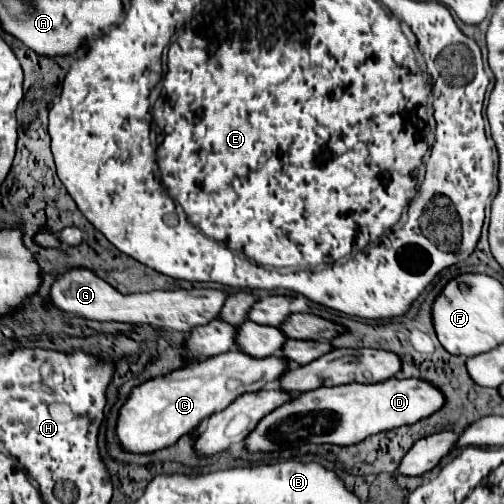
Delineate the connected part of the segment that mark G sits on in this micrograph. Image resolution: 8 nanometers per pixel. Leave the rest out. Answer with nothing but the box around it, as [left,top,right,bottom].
[50,268,226,332]

